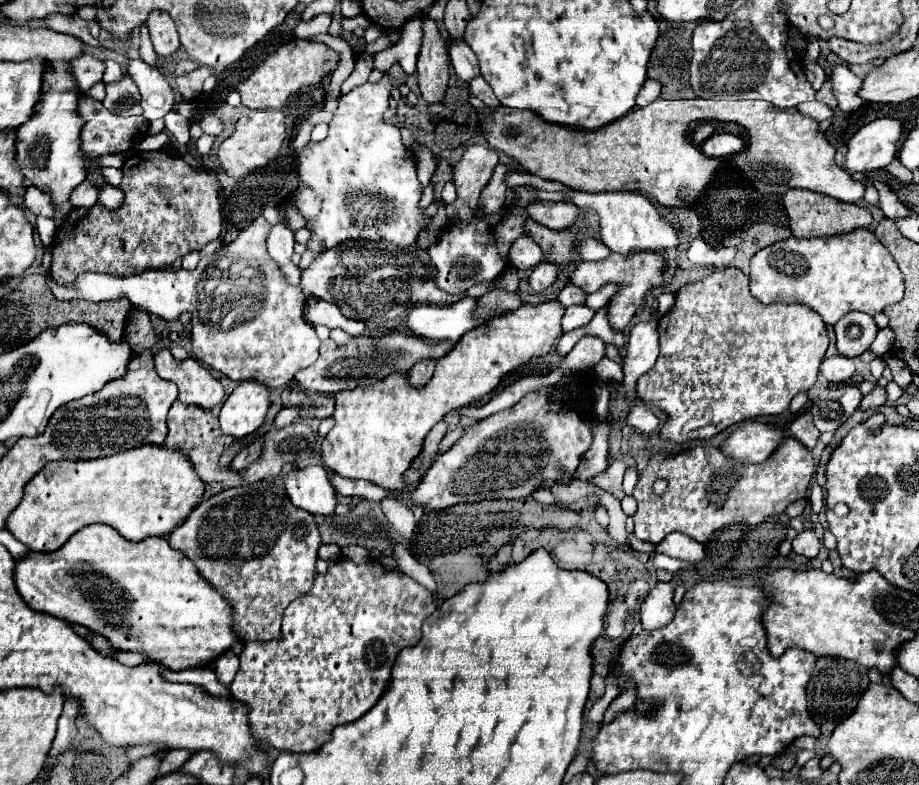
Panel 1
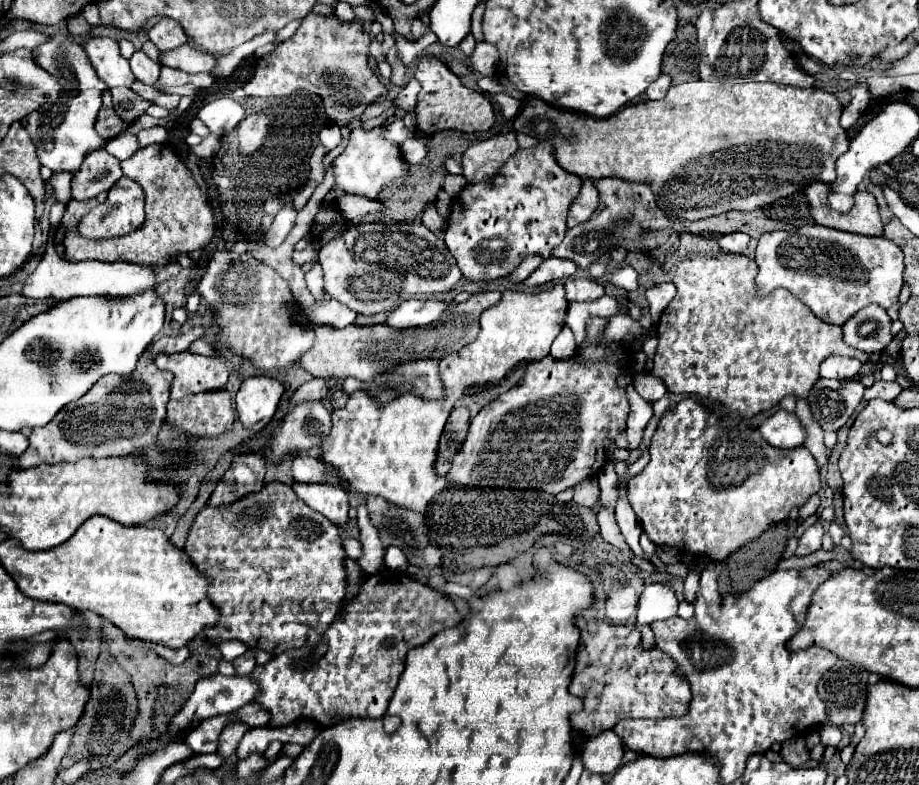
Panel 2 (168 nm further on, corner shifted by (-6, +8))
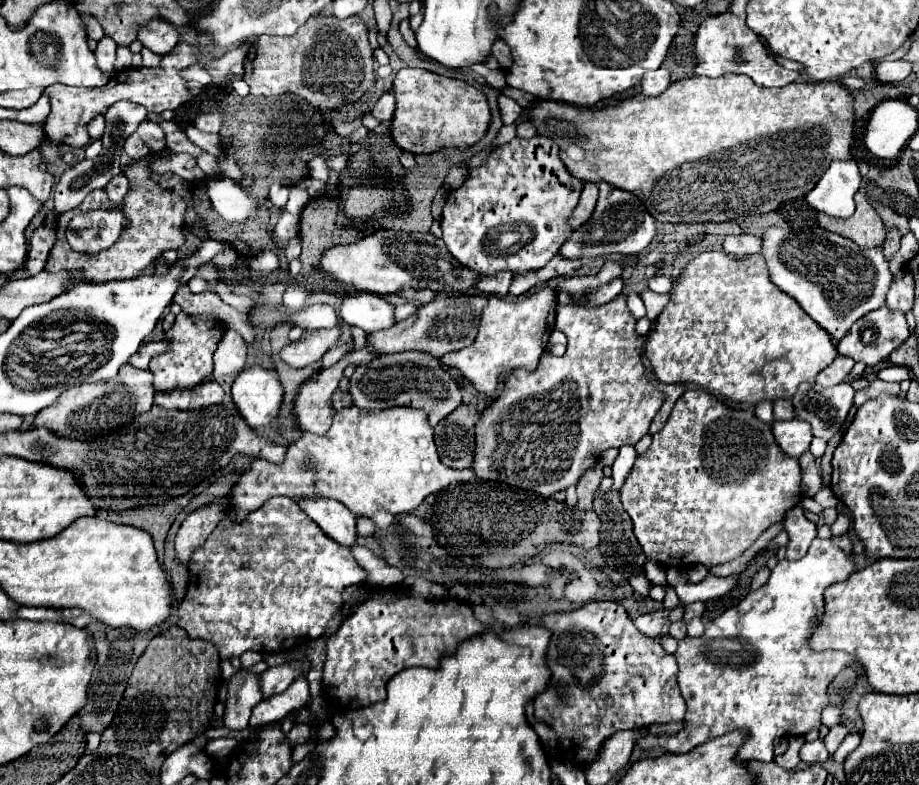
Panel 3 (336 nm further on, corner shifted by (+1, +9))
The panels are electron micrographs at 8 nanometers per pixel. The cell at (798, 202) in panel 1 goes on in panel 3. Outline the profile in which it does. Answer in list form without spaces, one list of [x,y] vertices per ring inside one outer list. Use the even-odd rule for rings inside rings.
[[[860,192],[856,194],[856,212],[848,220],[838,220],[828,214],[818,214],[818,224],[824,230],[836,232],[836,234],[856,242],[862,248],[882,246],[884,238],[888,234],[886,226],[882,224],[882,218],[870,206],[866,196]]]

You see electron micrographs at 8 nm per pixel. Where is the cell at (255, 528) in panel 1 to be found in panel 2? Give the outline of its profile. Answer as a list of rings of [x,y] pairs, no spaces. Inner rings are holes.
[[[279,481],[265,483],[261,491],[245,495],[235,503],[223,503],[223,507],[205,505],[191,523],[185,551],[201,573],[213,577],[209,597],[221,611],[221,619],[207,631],[211,641],[239,639],[247,647],[263,649],[273,655],[299,649],[305,645],[311,627],[317,631],[327,629],[343,599],[347,575],[343,569],[345,553],[339,529],[325,515],[307,507],[289,485]]]

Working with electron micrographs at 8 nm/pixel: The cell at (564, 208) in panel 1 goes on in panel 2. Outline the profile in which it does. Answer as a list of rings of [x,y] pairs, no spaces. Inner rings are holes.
[[[585,179],[583,185],[581,185],[579,195],[573,199],[573,203],[569,207],[569,217],[567,217],[569,227],[575,227],[579,223],[585,223],[593,215],[597,203],[599,203],[599,193],[595,191],[593,183],[589,183]]]

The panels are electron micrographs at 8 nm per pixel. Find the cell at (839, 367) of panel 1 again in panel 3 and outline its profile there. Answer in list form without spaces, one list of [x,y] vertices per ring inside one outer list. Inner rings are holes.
[[[836,356],[834,362],[816,376],[816,382],[820,386],[840,384],[848,376],[848,372],[852,370],[852,366],[854,366],[854,360],[852,358],[848,358],[848,356]]]

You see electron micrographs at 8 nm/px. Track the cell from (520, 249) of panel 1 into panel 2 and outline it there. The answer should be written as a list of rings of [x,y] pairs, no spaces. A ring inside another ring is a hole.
[[[529,255],[529,257],[523,259],[523,263],[509,275],[509,279],[511,279],[511,281],[523,281],[523,279],[527,279],[527,277],[541,265],[541,261],[543,261],[543,257],[539,257],[539,255]]]

